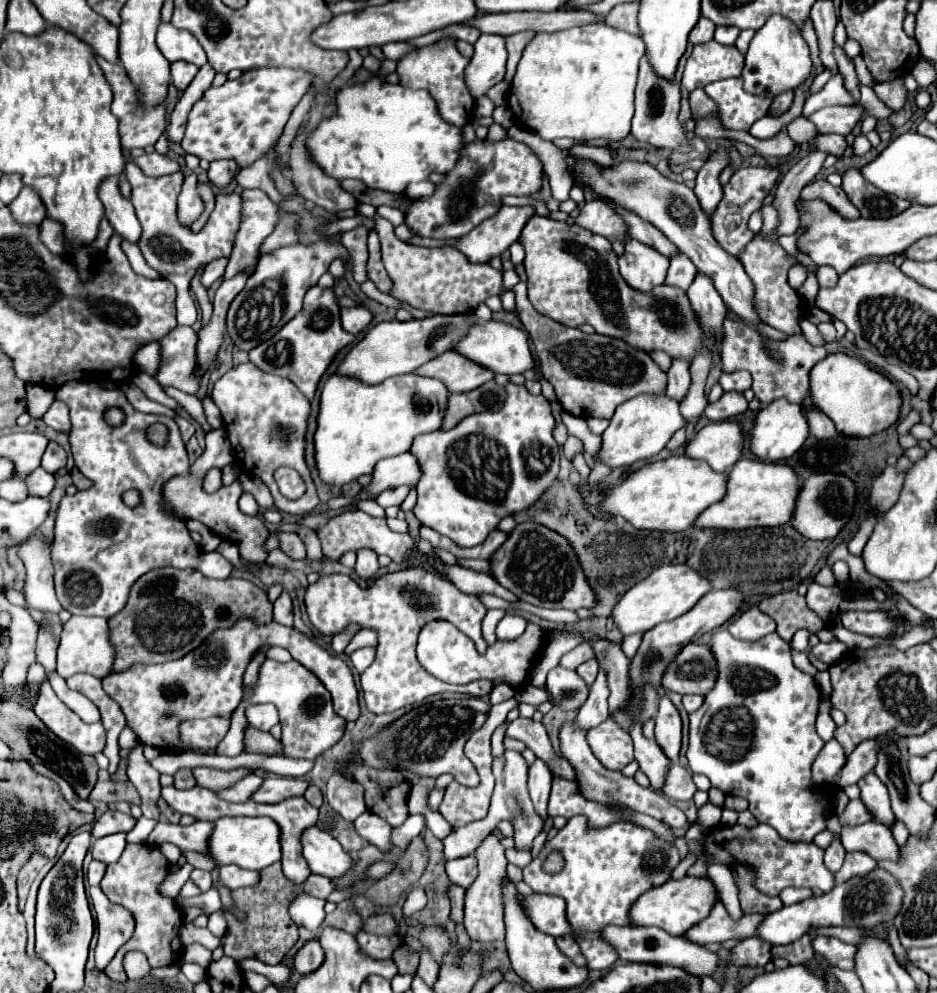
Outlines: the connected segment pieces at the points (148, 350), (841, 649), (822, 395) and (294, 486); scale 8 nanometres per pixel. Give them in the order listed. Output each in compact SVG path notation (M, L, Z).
M146 343L138 353L134 353L134 367L140 371L146 371L148 375L154 375L160 365L160 345L158 343Z
M830 641L830 643L818 643L818 645L812 647L810 651L812 651L818 659L822 659L826 665L834 665L834 663L838 663L838 661L846 655L848 647L846 647L842 641Z
M830 353L810 373L810 393L814 405L820 407L836 425L838 433L848 437L870 437L854 433L880 433L894 425L902 407L902 393L890 377L872 369L864 361L846 353Z
M278 468L274 473L281 493L288 498L297 498L304 494L306 486L300 475L290 468Z

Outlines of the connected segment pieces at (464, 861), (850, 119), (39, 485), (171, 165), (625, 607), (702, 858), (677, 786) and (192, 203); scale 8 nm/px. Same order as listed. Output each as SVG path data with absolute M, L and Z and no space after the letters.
M466 855L466 857L458 857L446 863L446 873L450 877L452 883L468 889L476 877L478 877L478 867L476 867L476 857L474 855Z
M826 107L808 117L818 133L838 133L848 135L862 115L862 107Z
M38 467L32 475L26 477L26 483L28 483L30 495L36 495L36 497L48 497L48 495L52 493L52 489L54 489L56 479L54 479L52 473L48 473L46 469Z
M144 153L132 161L150 177L162 177L162 175L170 175L170 173L180 171L180 165L176 161L172 161L170 157L162 157L158 153L150 153L150 155Z
M662 565L654 569L644 581L634 585L624 593L620 603L614 607L614 623L620 627L624 635L632 635L638 631L648 631L658 623L672 621L688 612L698 600L709 592L710 582L690 565Z
M732 825L732 827L716 827L710 831L702 843L692 843L688 841L690 851L696 853L698 861L696 865L690 867L688 875L692 877L706 877L706 867L710 861L734 865L734 863L746 863L754 867L756 871L756 887L770 897L776 897L782 889L786 887L808 887L808 889L820 889L822 893L828 893L834 889L834 873L826 869L824 865L824 849L820 849L814 843L794 843L786 841L778 835L776 829L770 825L758 825L758 827L742 827L742 825Z
M672 765L666 777L666 787L664 787L664 795L676 801L690 801L696 793L696 785L692 781L692 773L686 771L680 765Z
M190 173L186 179L184 179L184 185L182 185L182 193L178 197L178 221L180 225L184 227L190 227L204 211L204 201L202 197L198 195L198 179L196 179L196 173Z

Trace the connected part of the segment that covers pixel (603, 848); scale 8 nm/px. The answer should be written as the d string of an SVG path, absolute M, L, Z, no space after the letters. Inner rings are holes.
M576 815L568 819L564 829L544 845L542 853L524 867L524 883L536 893L562 897L566 901L566 919L574 939L588 959L588 969L610 969L618 961L618 953L606 939L602 939L602 929L608 925L632 925L628 917L632 903L648 889L664 885L678 863L680 855L676 845L666 845L666 841L654 837L646 827L614 823L606 829L588 829L586 817ZM550 851L560 851L564 859L564 869L554 875L542 871Z

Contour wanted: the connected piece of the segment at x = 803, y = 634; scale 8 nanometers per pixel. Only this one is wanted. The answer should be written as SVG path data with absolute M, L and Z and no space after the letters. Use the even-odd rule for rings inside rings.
M800 629L800 631L796 631L796 635L794 635L794 639L792 639L792 649L794 651L808 651L808 637L810 637L811 633L808 629Z

